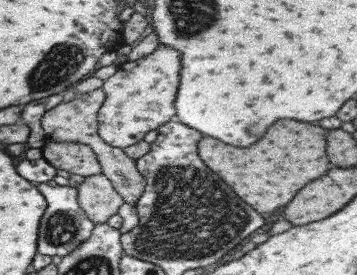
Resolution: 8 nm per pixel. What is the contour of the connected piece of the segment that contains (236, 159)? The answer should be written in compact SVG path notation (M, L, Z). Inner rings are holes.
M276 121L254 145L244 149L204 137L197 143L197 155L242 201L258 213L270 213L286 205L308 181L324 175L330 165L324 153L324 137L326 131L310 123Z

